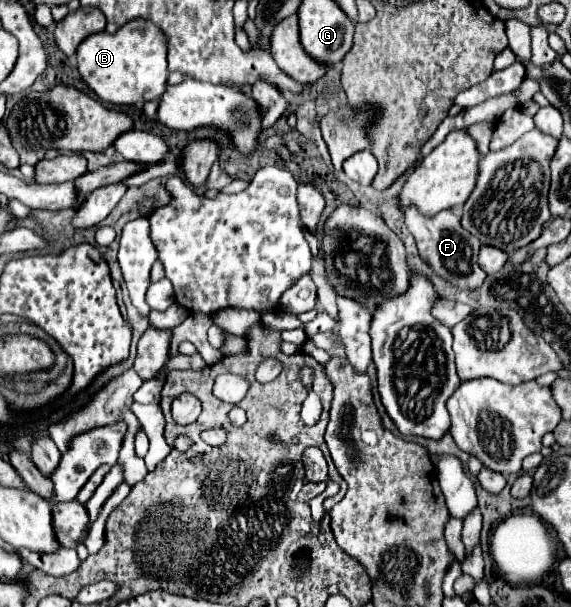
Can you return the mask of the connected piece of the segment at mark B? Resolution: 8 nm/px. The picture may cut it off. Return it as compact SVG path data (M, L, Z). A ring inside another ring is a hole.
M141 18L127 22L115 34L91 34L91 38L87 38L83 46L79 46L75 58L79 74L87 82L87 86L103 102L111 104L131 106L135 102L159 100L169 76L165 36L155 24Z

